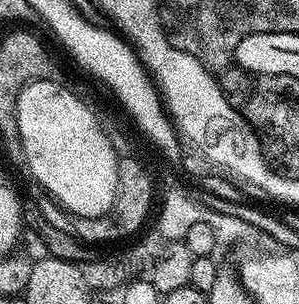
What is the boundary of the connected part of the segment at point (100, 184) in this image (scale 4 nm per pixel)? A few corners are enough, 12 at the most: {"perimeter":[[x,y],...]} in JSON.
{"perimeter":[[61,83],[19,93],[29,171],[73,217],[104,215],[117,161]]}

